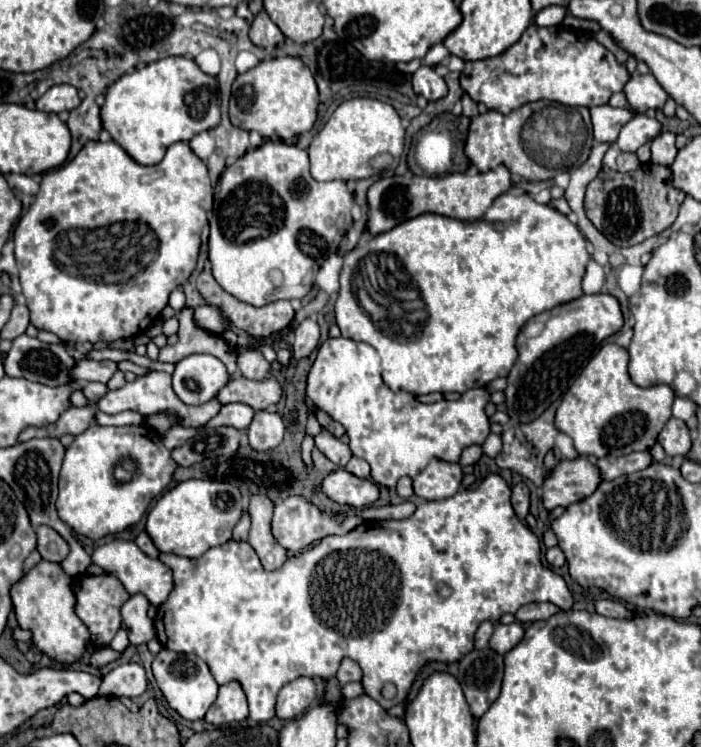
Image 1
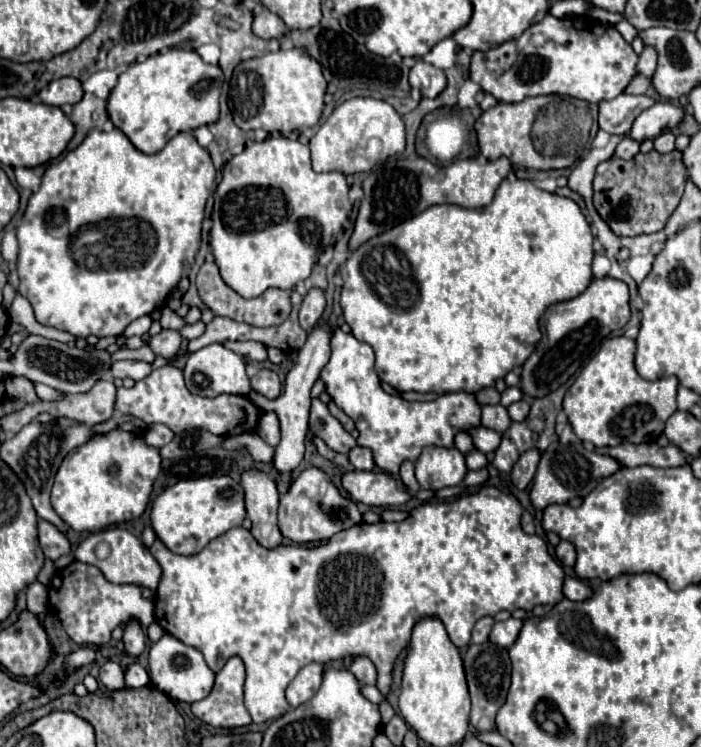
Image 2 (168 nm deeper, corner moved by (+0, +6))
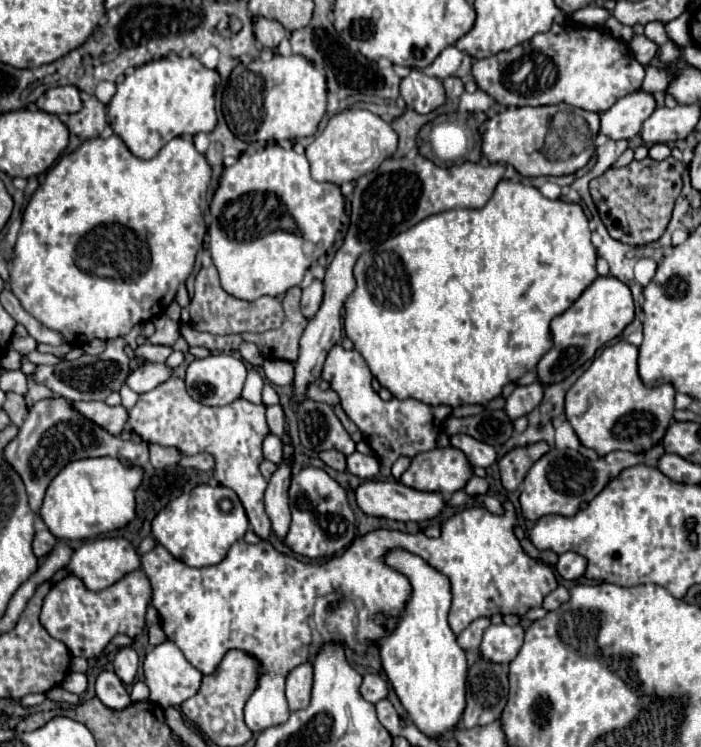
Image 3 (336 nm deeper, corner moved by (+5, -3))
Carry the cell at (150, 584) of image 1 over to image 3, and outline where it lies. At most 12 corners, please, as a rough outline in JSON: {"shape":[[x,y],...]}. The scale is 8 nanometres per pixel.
{"shape":[[97,537],[66,571],[102,591],[140,567],[124,537]]}

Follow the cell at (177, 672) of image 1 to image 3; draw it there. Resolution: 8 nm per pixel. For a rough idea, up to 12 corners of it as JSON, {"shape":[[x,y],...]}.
{"shape":[[172,641],[146,653],[150,701],[180,707],[202,673]]}

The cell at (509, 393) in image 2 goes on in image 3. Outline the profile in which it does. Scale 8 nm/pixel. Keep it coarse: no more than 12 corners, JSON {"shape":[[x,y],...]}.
{"shape":[[538,383],[516,387],[506,399],[510,419],[528,415],[542,401]]}

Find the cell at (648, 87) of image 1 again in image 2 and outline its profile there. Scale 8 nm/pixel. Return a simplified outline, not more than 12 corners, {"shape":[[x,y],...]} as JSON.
{"shape":[[645,46],[639,56],[639,74],[651,78],[657,68],[657,52]]}

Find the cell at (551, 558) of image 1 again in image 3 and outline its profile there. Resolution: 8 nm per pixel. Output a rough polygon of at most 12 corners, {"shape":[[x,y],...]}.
{"shape":[[568,551],[558,557],[556,571],[568,581],[584,575],[586,559]]}

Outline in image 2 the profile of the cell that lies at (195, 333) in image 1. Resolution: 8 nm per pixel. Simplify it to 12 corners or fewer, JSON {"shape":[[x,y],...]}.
{"shape":[[161,330],[149,340],[157,356],[171,358],[181,346],[177,330]]}

